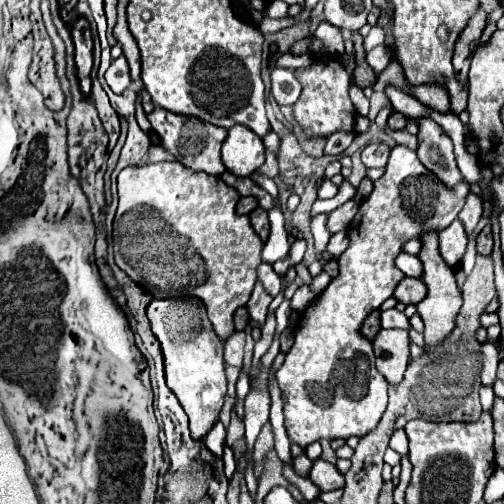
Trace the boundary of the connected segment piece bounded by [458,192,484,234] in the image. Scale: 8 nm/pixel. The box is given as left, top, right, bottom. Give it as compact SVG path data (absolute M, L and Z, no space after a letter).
M470 192L468 198L466 198L466 204L462 208L462 212L458 214L458 218L464 222L468 234L472 234L472 230L476 228L478 220L482 218L482 212L484 212L484 200L482 200L482 196Z

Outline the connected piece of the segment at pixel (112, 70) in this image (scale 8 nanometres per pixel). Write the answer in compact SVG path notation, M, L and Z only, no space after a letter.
M120 56L110 64L110 68L106 70L106 82L114 94L122 94L130 86L132 78L130 78L130 68L124 56Z

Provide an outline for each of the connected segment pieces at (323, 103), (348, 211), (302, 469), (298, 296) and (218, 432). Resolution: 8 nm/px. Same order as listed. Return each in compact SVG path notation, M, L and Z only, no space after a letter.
M320 54L312 60L310 66L298 68L296 78L302 84L302 94L292 106L294 118L300 124L306 138L328 138L334 132L352 132L354 130L354 104L348 96L350 78L346 74L340 54Z
M350 200L350 202L338 206L334 212L330 212L330 216L328 216L328 230L330 230L330 234L346 230L348 224L352 222L354 214L356 214L356 208L358 208L358 202Z
M306 454L294 458L294 470L296 470L300 476L308 478L308 474L310 474L310 470L312 470L312 460L308 460Z
M300 286L298 290L296 290L296 294L292 296L292 310L298 310L298 312L304 312L308 306L310 306L310 302L314 300L314 292L310 290L310 286Z
M216 422L216 424L212 426L212 432L208 432L208 434L206 434L206 438L204 438L206 446L208 446L216 456L220 456L220 454L222 454L224 440L226 440L226 430L224 430L222 422Z

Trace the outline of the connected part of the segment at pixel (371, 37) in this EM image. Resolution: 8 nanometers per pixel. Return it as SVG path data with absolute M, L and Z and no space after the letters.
M378 24L372 26L369 34L364 38L364 49L366 52L369 52L372 48L382 45L385 40L385 34L382 27Z

